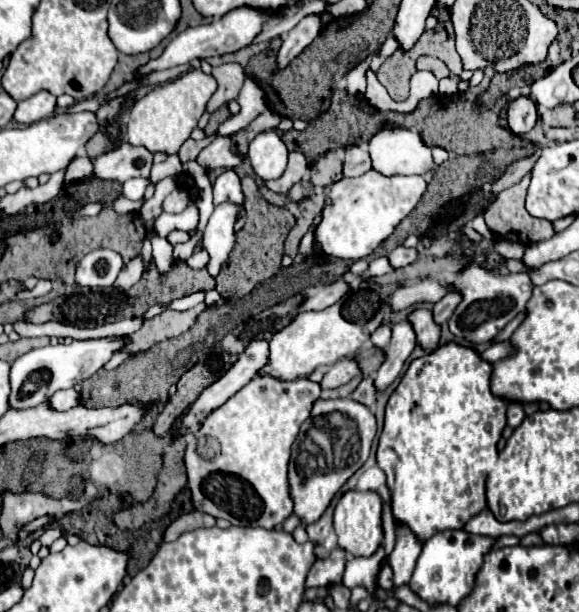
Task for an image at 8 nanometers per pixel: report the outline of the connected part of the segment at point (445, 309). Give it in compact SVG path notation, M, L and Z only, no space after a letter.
M447 293L441 301L437 301L435 303L435 307L433 307L433 311L435 311L435 323L437 325L441 325L443 321L447 321L449 317L451 317L451 313L455 311L455 307L459 305L459 301L461 301L461 295L459 293Z

